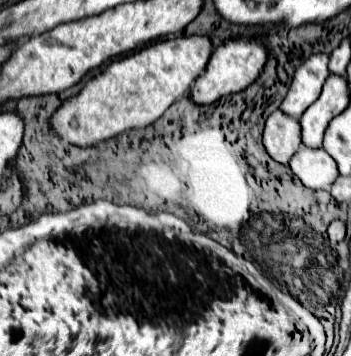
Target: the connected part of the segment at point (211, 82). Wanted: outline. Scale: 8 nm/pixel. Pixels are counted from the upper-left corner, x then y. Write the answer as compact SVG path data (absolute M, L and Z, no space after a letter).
M249 38L227 40L223 46L219 46L211 54L205 66L205 72L195 80L195 86L191 88L191 100L197 104L211 104L219 100L221 96L241 92L261 74L265 60L267 60L267 50L261 40L249 40Z

